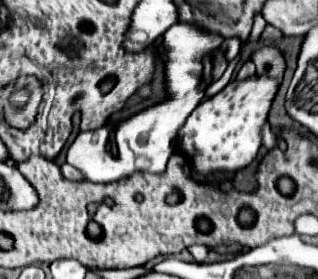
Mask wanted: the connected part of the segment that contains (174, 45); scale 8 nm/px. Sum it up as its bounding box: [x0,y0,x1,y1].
[68,23,222,181]

